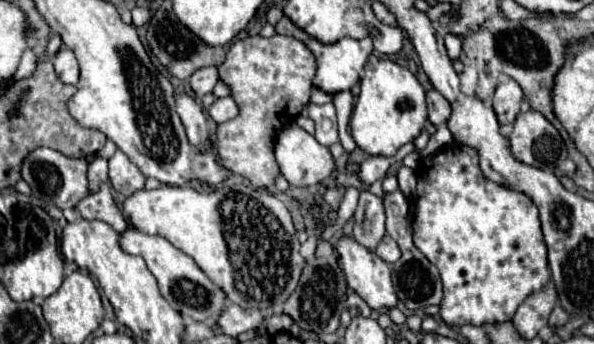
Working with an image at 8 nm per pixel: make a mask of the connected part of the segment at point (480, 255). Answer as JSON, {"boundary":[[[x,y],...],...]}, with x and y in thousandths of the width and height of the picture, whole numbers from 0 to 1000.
{"boundary":[[[758,422],[758,427],[741,433],[727,456],[714,456],[707,468],[707,480],[700,485],[700,515],[704,515],[704,578],[700,578],[697,642],[694,642],[697,712],[741,788],[741,805],[744,805],[744,823],[747,823],[747,869],[741,881],[741,922],[744,922],[744,933],[751,945],[758,945],[758,951],[778,951],[785,939],[798,939],[798,951],[808,951],[811,939],[852,939],[852,933],[859,933],[865,904],[872,898],[872,887],[882,881],[882,869],[889,858],[896,858],[899,846],[912,846],[912,834],[919,834],[919,823],[929,817],[926,776],[923,776],[923,741],[919,741],[919,706],[916,706],[916,683],[912,683],[912,660],[909,660],[909,619],[906,619],[902,596],[896,590],[896,578],[889,567],[862,555],[862,549],[848,549],[848,544],[828,532],[825,520],[818,520],[811,509],[808,485],[805,485],[801,439],[791,433],[791,427],[781,427],[781,422]]]}

